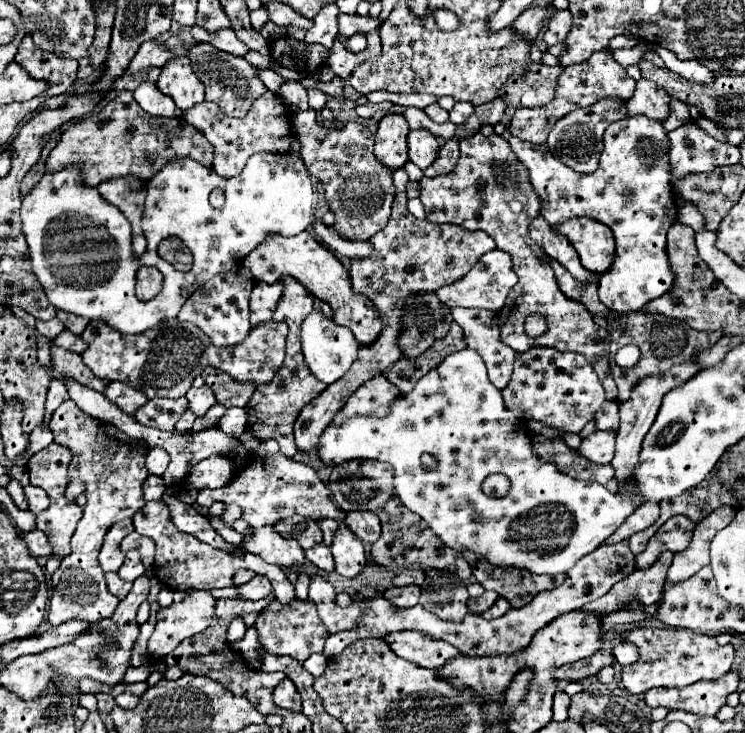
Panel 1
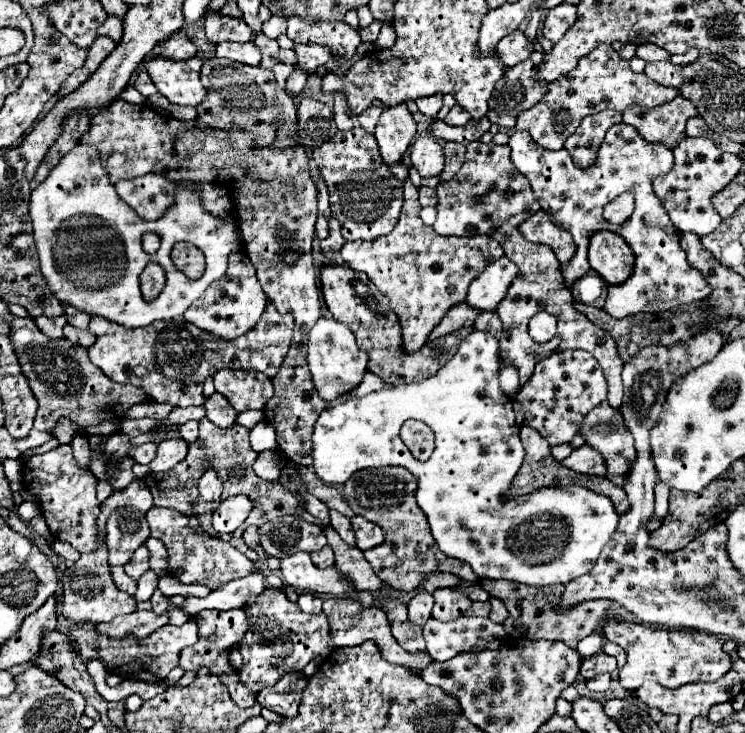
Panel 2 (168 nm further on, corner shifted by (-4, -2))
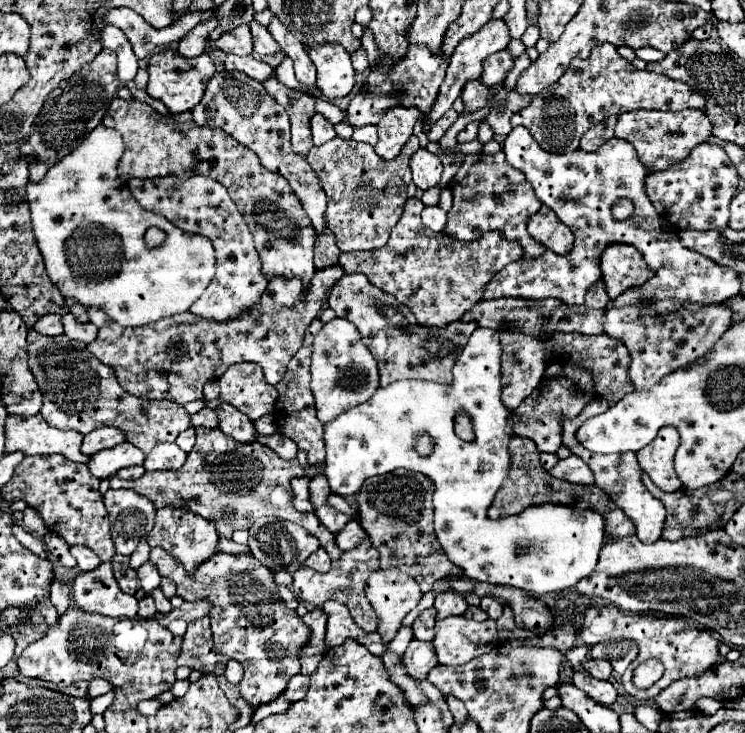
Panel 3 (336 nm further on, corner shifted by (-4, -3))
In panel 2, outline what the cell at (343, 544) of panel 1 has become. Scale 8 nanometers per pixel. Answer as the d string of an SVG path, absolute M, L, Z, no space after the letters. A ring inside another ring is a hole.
M331 510L331 514L329 514L329 518L331 518L331 526L337 530L337 534L347 542L347 544L355 544L355 536L353 536L353 528L351 528L351 522L349 522L349 518L345 518L345 516L341 516L339 512L335 512L335 510Z

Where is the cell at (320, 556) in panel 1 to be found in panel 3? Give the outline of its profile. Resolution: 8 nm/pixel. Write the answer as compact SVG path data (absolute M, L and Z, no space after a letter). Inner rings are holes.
M317 549L311 557L307 557L305 565L311 567L311 569L315 569L315 571L319 571L319 573L325 573L331 567L331 559L329 559L329 555L327 555L325 549Z

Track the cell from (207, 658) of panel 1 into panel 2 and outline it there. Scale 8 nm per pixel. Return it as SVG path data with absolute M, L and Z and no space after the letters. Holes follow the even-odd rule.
M203 610L203 612L195 614L193 620L197 620L197 624L199 624L199 640L197 640L195 646L185 648L181 652L181 668L185 668L185 670L199 670L203 666L209 668L227 686L227 690L229 690L229 694L231 694L231 698L233 698L235 704L239 704L241 708L253 706L255 704L255 694L239 682L237 672L229 666L229 660L227 660L227 656L231 652L231 646L237 640L241 640L241 636L249 628L245 612L241 612L241 610L227 610L227 612L221 612L221 610Z

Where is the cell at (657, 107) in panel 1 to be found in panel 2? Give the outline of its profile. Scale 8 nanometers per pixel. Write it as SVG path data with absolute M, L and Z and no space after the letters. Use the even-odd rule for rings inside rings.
M683 96L655 106L655 108L627 108L623 112L623 122L633 126L649 144L665 144L671 150L677 146L677 140L685 138L685 124L689 118L695 118L697 108Z

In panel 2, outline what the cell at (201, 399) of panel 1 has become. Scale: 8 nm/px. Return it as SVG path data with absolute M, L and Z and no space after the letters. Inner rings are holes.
M217 392L213 396L207 398L205 402L205 410L207 410L207 418L217 424L219 428L231 428L237 420L237 412L231 408L231 404L219 396Z

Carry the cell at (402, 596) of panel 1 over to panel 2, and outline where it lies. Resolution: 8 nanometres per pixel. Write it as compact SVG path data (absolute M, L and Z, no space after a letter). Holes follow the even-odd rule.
M419 592L409 602L409 620L417 626L423 626L431 618L431 608L433 608L433 596L429 592Z

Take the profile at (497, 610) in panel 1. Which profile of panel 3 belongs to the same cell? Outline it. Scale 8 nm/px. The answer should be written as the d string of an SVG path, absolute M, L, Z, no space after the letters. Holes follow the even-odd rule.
M483 597L483 599L481 599L481 609L487 611L487 615L489 615L491 619L499 619L501 613L503 613L503 605L501 605L501 601L497 601L495 597Z

